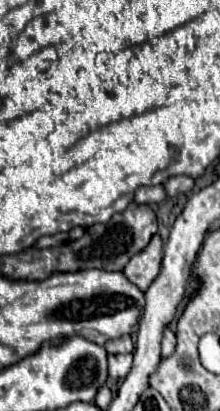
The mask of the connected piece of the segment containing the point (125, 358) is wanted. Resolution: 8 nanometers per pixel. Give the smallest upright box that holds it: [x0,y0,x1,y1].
[107,355,133,381]

